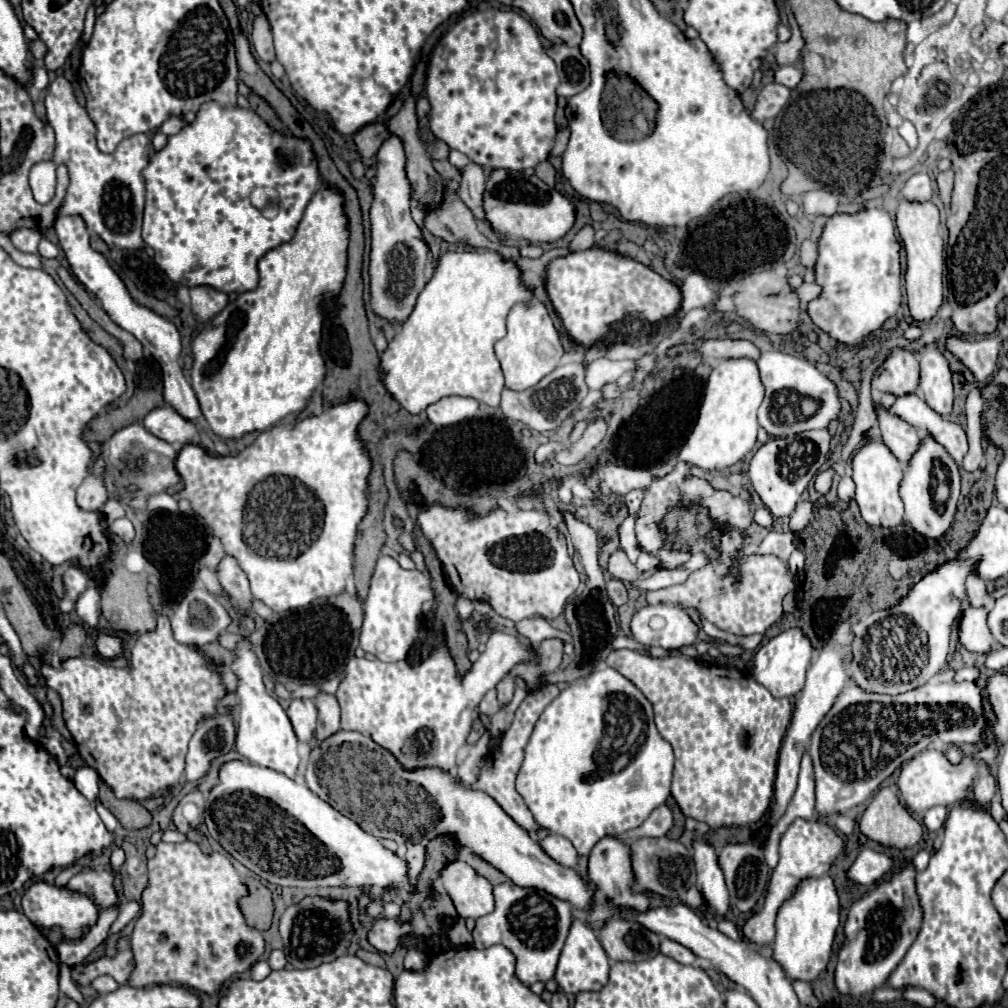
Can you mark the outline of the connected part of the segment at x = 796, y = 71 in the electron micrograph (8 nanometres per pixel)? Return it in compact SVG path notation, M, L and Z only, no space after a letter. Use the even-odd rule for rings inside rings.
M780 66L774 70L774 82L784 84L786 88L794 88L800 82L800 68L798 66Z

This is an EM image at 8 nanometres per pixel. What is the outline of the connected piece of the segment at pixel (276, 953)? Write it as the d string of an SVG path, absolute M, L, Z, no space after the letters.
M276 949L270 952L268 964L272 970L284 969L287 964L287 956L283 950Z

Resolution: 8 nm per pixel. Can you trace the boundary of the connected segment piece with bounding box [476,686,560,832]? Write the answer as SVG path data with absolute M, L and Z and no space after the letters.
M540 686L538 690L528 692L528 696L522 700L522 704L520 704L518 710L516 710L516 716L514 716L512 726L510 726L510 728L504 732L504 736L502 736L502 742L500 742L500 748L498 748L498 760L496 760L496 754L494 754L492 768L482 768L480 778L478 778L478 782L476 782L476 788L478 788L478 790L490 794L490 796L502 806L502 810L504 810L508 816L512 816L512 820L514 820L520 828L524 828L524 830L528 830L528 832L538 830L538 826L536 826L536 822L534 822L532 814L528 812L528 808L526 808L522 796L516 792L514 780L516 780L516 774L518 774L520 764L522 764L522 758L524 758L524 746L526 746L526 742L528 742L528 738L530 738L530 734L532 734L532 728L534 728L536 720L540 718L542 710L544 710L558 694L560 694L558 686Z

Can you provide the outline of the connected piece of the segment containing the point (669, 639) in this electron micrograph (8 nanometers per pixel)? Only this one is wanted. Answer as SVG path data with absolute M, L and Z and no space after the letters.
M656 604L640 608L630 622L632 636L646 646L680 648L686 644L696 644L698 626L676 604Z

